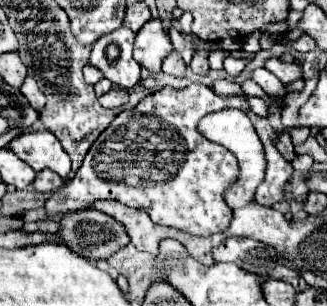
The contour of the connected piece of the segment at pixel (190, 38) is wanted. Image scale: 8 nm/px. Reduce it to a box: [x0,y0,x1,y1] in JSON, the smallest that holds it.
[168,26,196,64]

